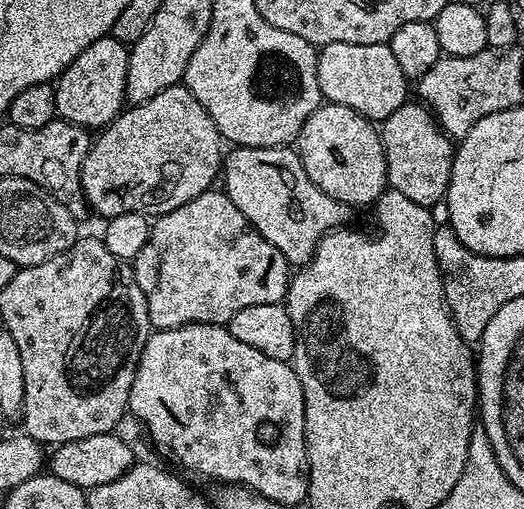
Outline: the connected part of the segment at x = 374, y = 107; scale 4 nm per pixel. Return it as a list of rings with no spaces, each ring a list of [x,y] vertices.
[[[343,41],[329,45],[320,54],[320,78],[329,102],[354,107],[354,111],[362,111],[367,117],[386,118],[410,100],[408,76],[402,71],[391,44],[359,45]]]

